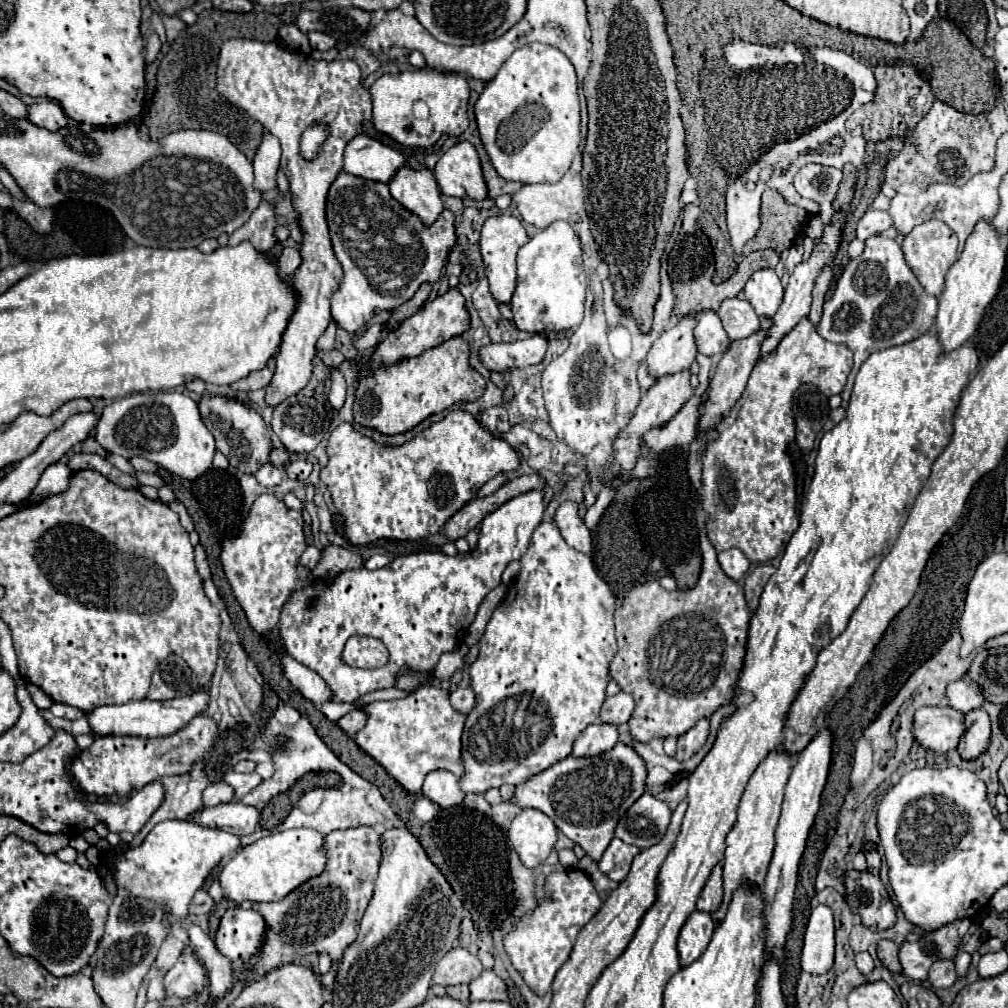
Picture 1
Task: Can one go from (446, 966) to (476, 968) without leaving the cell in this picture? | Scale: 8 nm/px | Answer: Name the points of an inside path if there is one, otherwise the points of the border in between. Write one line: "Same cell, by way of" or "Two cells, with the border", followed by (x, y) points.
Same cell, by way of (459, 959)

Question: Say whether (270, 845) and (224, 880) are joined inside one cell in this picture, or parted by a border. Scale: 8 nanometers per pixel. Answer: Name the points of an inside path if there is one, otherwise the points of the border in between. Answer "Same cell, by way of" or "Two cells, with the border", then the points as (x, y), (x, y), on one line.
Same cell, by way of (225, 880)

